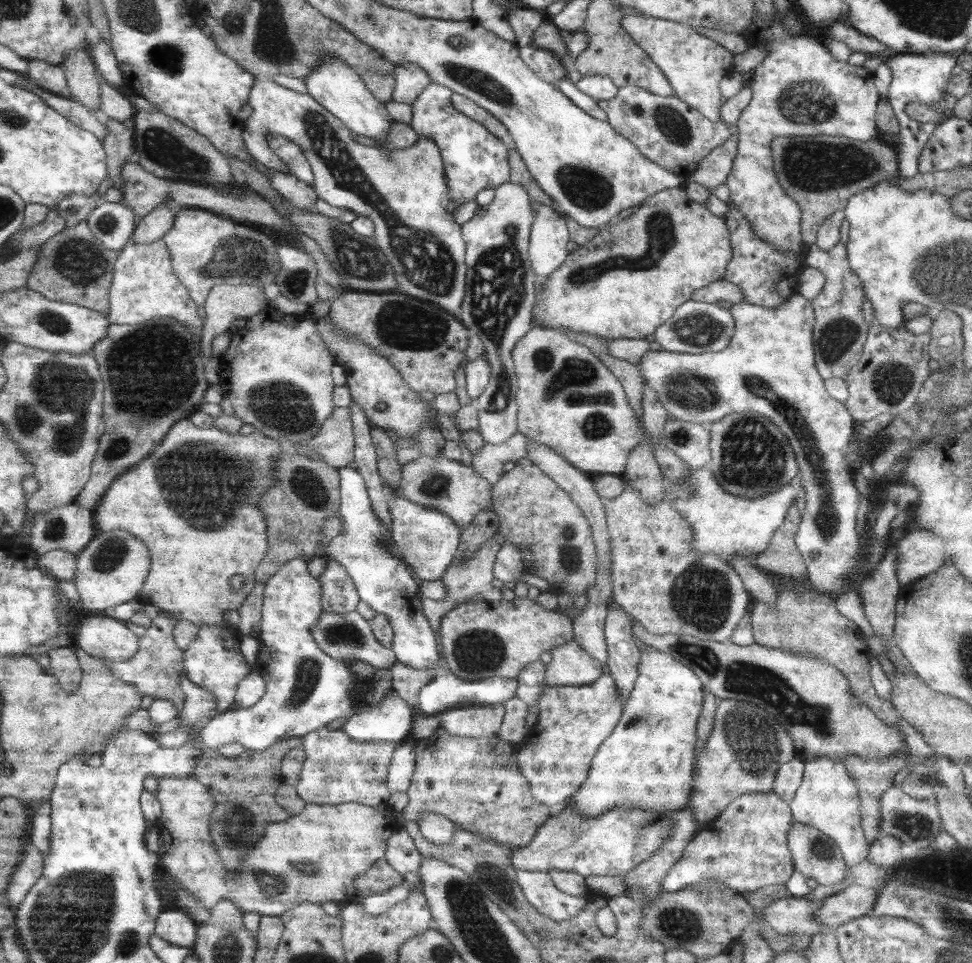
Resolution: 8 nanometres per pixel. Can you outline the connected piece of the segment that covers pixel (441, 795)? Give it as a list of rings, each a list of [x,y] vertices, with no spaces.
[[[440,726],[434,730],[434,734],[428,738],[420,738],[420,740],[414,740],[414,755],[416,755],[416,770],[414,770],[414,776],[412,776],[408,792],[408,805],[402,810],[402,820],[403,822],[418,822],[419,818],[424,815],[424,813],[434,813],[446,817],[451,820],[455,826],[459,828],[465,828],[477,836],[489,836],[493,838],[494,842],[501,844],[502,846],[511,846],[512,848],[518,849],[519,847],[526,846],[532,837],[536,834],[538,827],[548,819],[553,819],[552,812],[550,812],[550,807],[538,803],[534,797],[532,797],[532,792],[528,781],[522,777],[522,771],[518,767],[518,750],[514,749],[510,743],[498,736],[492,737],[482,737],[482,738],[470,738],[470,737],[460,737],[460,736],[450,736],[446,734],[444,729]]]

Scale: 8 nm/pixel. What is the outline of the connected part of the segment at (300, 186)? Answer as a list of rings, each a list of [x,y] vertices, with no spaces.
[[[271,169],[270,172],[272,177],[270,177],[269,181],[272,183],[272,186],[276,188],[278,194],[285,198],[291,206],[306,208],[309,212],[317,210],[317,196],[310,184],[306,184],[306,181],[296,178],[290,173],[280,173],[280,171],[273,171]]]

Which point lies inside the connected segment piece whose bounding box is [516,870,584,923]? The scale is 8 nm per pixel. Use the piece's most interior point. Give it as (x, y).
(538, 888)

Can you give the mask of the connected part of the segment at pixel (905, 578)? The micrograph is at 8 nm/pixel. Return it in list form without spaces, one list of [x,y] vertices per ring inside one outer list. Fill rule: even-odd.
[[[905,530],[904,538],[896,542],[898,582],[909,585],[947,562],[944,543],[930,531]]]

